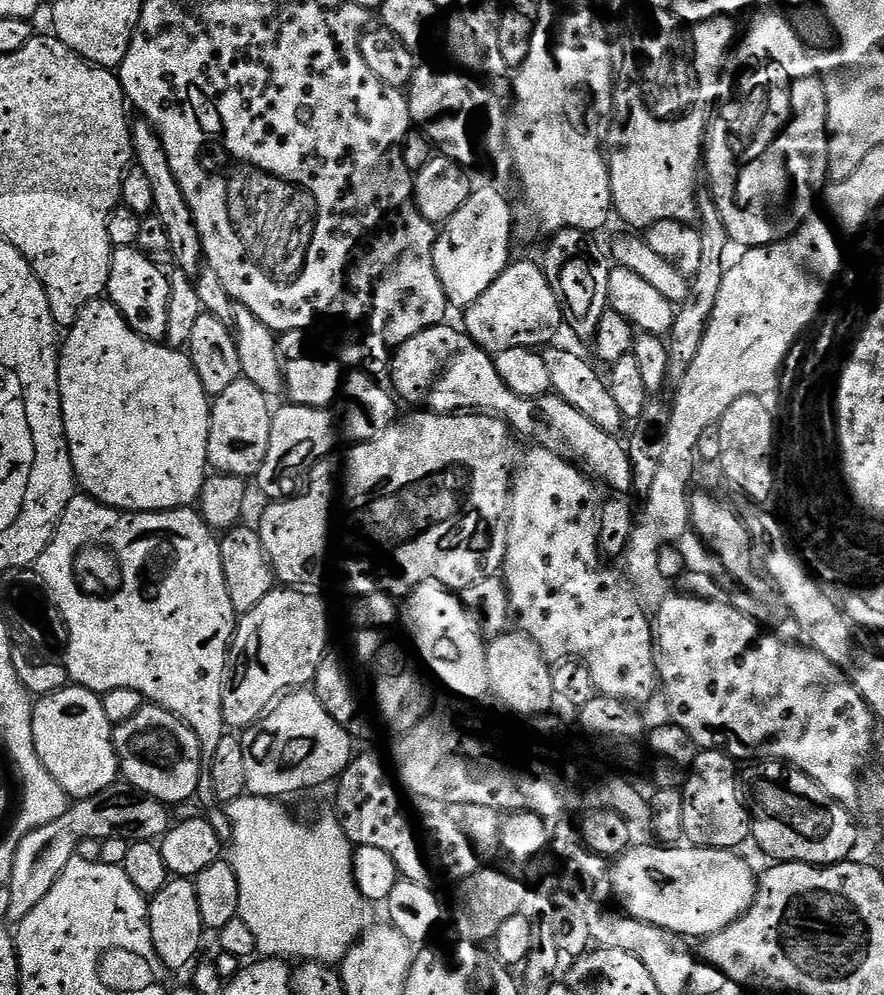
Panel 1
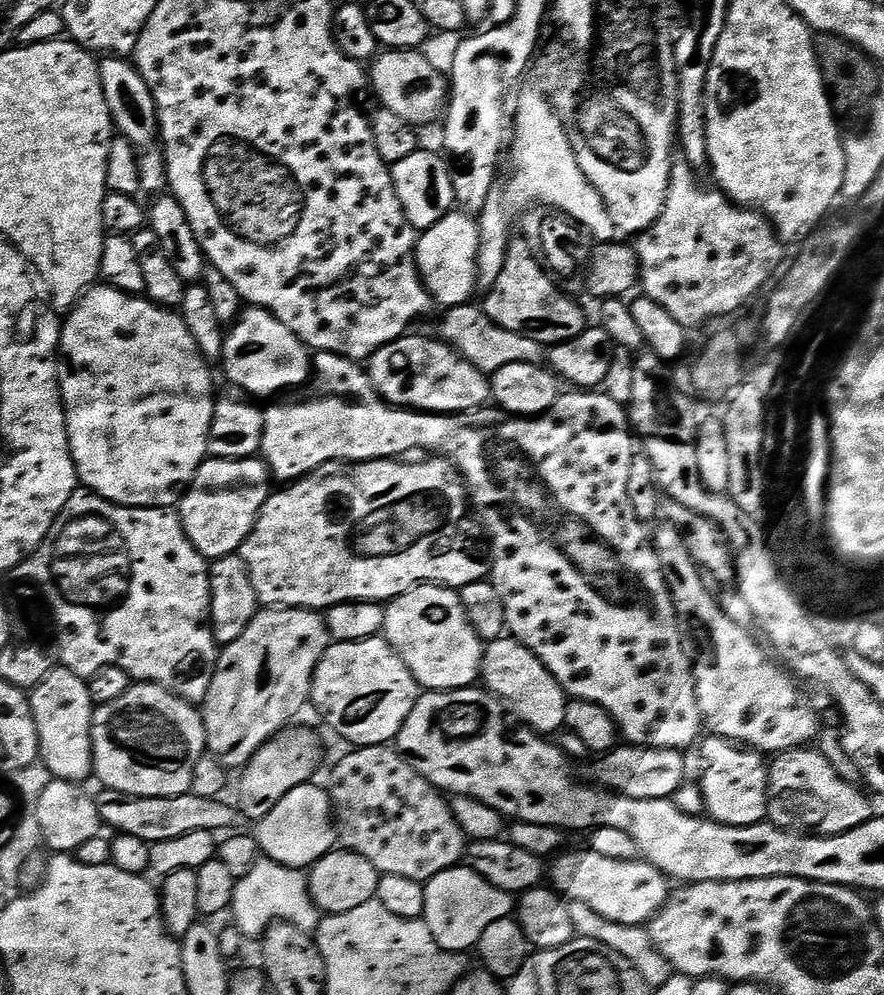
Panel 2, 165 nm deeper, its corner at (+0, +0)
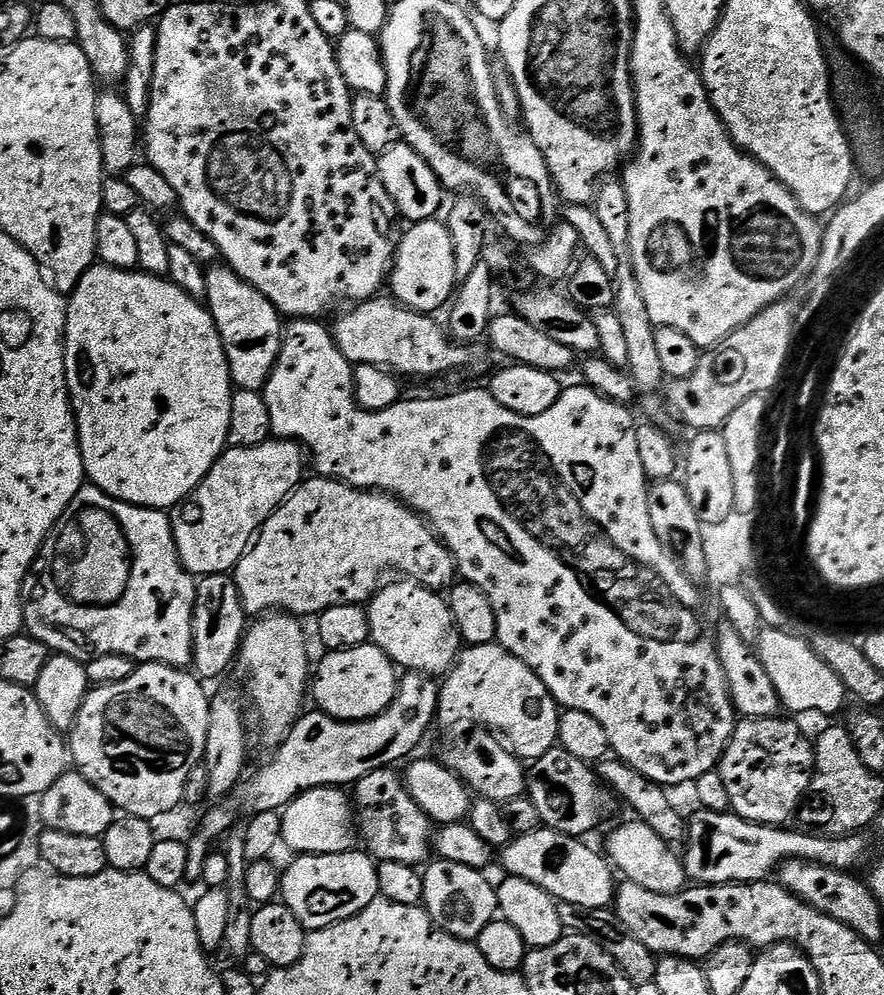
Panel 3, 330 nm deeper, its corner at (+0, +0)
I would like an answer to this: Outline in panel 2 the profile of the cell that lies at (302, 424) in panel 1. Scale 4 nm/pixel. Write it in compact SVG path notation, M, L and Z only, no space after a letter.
M316 352L314 356L314 375L311 377L310 383L299 393L300 396L297 400L284 400L281 399L279 402L272 402L269 408L263 409L264 414L264 433L262 434L262 442L260 443L259 455L262 457L265 464L268 465L269 472L272 473L273 481L279 482L281 485L287 486L295 481L301 480L303 476L308 475L309 472L316 471L317 468L322 467L324 464L330 464L333 462L359 462L361 460L391 460L393 458L404 458L409 454L407 452L416 452L421 448L421 453L431 454L436 458L443 458L451 460L459 470L460 475L464 477L464 482L468 486L470 493L470 504L476 512L480 515L482 523L488 527L488 532L492 535L492 556L491 559L494 563L490 568L490 579L494 590L498 590L498 594L502 597L502 602L506 606L506 622L508 623L508 632L510 633L511 639L522 642L522 646L526 646L530 651L537 656L538 659L546 666L546 670L550 670L550 674L554 674L554 678L562 687L564 691L568 693L569 697L574 700L585 700L586 702L594 702L598 706L602 706L607 710L612 717L616 720L616 727L619 735L623 737L629 744L636 744L640 748L679 748L681 750L688 750L688 747L692 743L701 739L702 733L705 731L706 725L704 723L704 716L700 712L700 703L698 702L698 694L696 693L696 674L694 671L694 660L688 652L684 649L684 640L686 644L686 636L682 631L682 621L679 616L676 615L676 603L672 597L672 590L669 588L666 578L664 577L664 571L662 566L658 562L658 554L654 547L653 541L650 539L650 532L647 532L645 521L640 520L636 517L636 511L634 510L634 502L630 502L630 466L632 465L633 456L637 455L638 448L632 445L634 441L634 429L630 423L630 417L626 411L625 405L614 402L614 398L604 395L603 391L600 390L568 390L565 391L557 400L554 402L554 406L550 411L544 413L542 416L526 417L526 416L509 416L507 412L501 412L499 408L495 406L485 406L477 409L473 412L457 412L456 415L439 415L434 412L422 412L413 411L404 407L393 407L376 391L375 386L372 384L372 380L369 373L365 371L363 367L355 360L347 360L345 356L339 356L338 354L330 354L329 352Z

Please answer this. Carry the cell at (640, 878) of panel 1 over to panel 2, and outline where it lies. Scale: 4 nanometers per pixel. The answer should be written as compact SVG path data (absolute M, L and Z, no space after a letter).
M591 850L568 851L561 851L551 861L551 887L569 901L586 902L590 910L598 910L598 914L602 914L602 918L610 922L647 925L668 900L669 877L643 858L619 860L618 858L606 858L603 854Z

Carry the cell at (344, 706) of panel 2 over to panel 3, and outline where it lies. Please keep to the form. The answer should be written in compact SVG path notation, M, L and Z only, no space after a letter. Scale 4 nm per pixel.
M371 642L367 644L363 644L362 646L354 646L353 648L340 648L336 652L328 652L324 654L324 657L320 660L320 665L315 665L314 668L314 679L310 684L310 696L311 699L316 699L315 707L319 709L319 711L324 712L328 716L334 717L334 719L338 720L346 720L346 721L358 721L358 720L368 720L372 719L375 716L382 714L383 711L386 711L387 707L390 706L392 699L395 698L396 690L398 683L398 668L397 665L393 664L392 660L389 658L384 651L377 646L377 644L373 644Z

